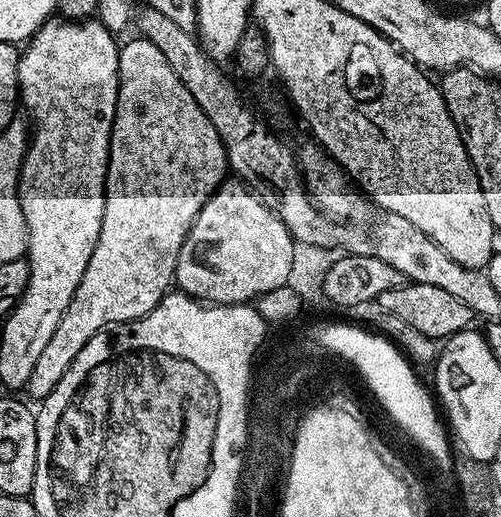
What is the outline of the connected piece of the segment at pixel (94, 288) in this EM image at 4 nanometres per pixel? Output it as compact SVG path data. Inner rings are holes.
M141 37L133 38L127 43L123 42L118 52L118 100L116 101L116 117L112 121L110 160L106 170L106 200L104 201L104 217L100 225L100 237L96 241L96 249L92 249L92 261L88 261L88 269L84 269L84 277L80 277L80 285L76 285L76 293L72 297L72 301L68 301L68 309L64 309L64 317L60 317L60 325L56 325L47 347L40 352L40 358L32 368L32 377L28 377L26 382L25 394L30 394L35 401L46 399L48 393L52 393L52 389L56 389L56 385L60 385L60 377L64 377L64 373L68 373L72 361L76 361L76 353L80 353L80 349L84 349L84 345L88 345L88 341L92 341L92 337L96 337L96 333L100 333L105 327L112 327L116 323L131 323L133 319L144 317L149 311L156 309L156 305L167 295L174 283L174 270L178 254L188 237L191 225L194 224L195 217L198 216L211 193L222 184L228 175L226 150L216 129L212 129L212 121L208 121L208 117L204 117L204 109L200 109L200 105L196 105L192 93L188 93L188 89L184 89L180 77L176 77L176 73L172 73L172 65L168 65L164 53L160 53L160 49L156 49L156 45L152 45L152 41Z

